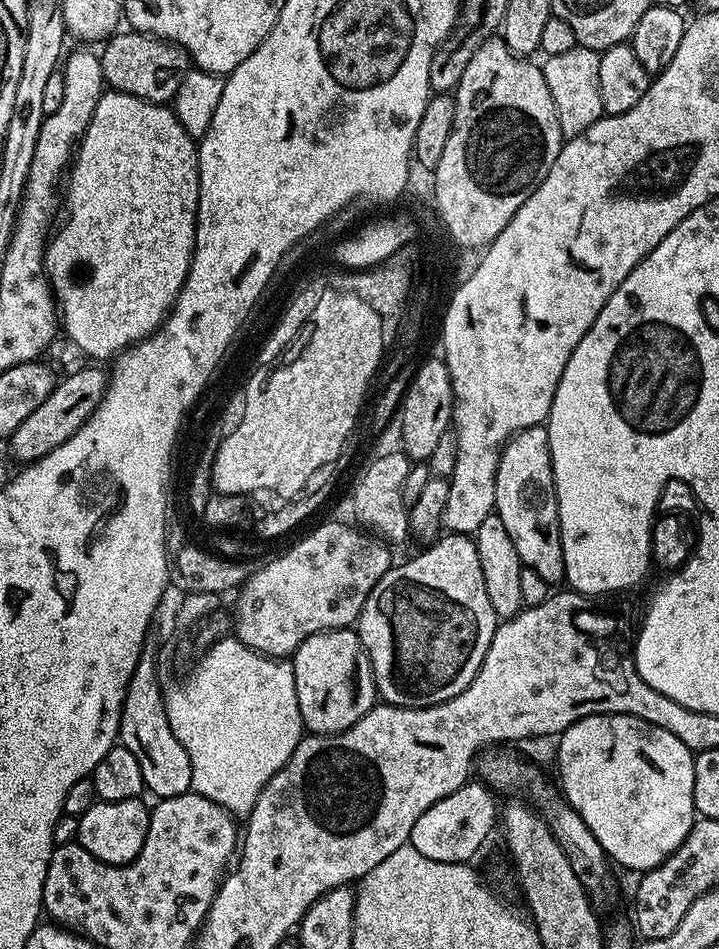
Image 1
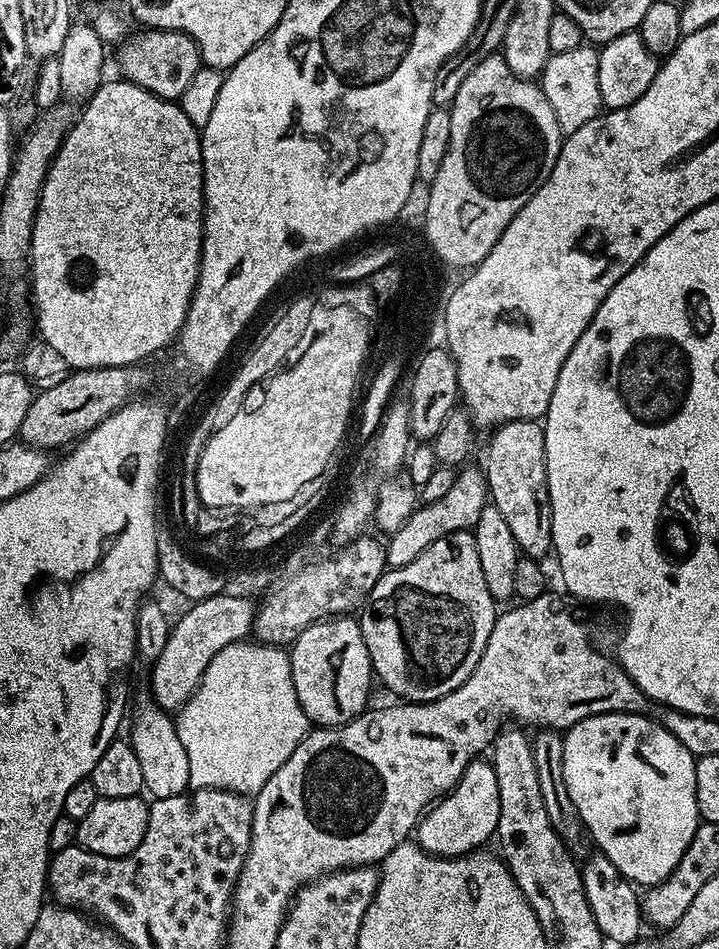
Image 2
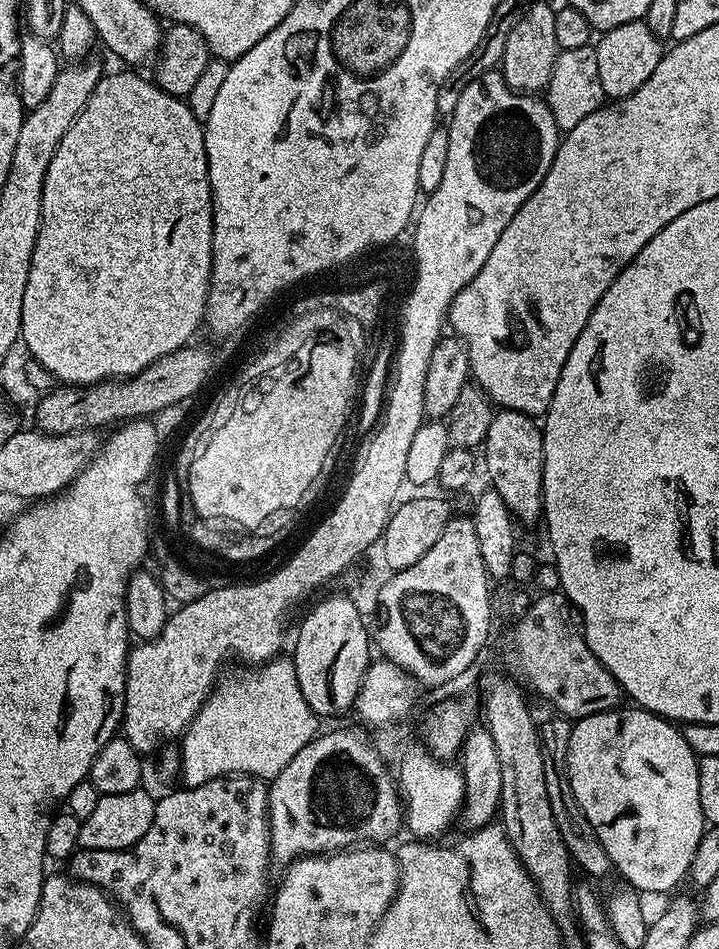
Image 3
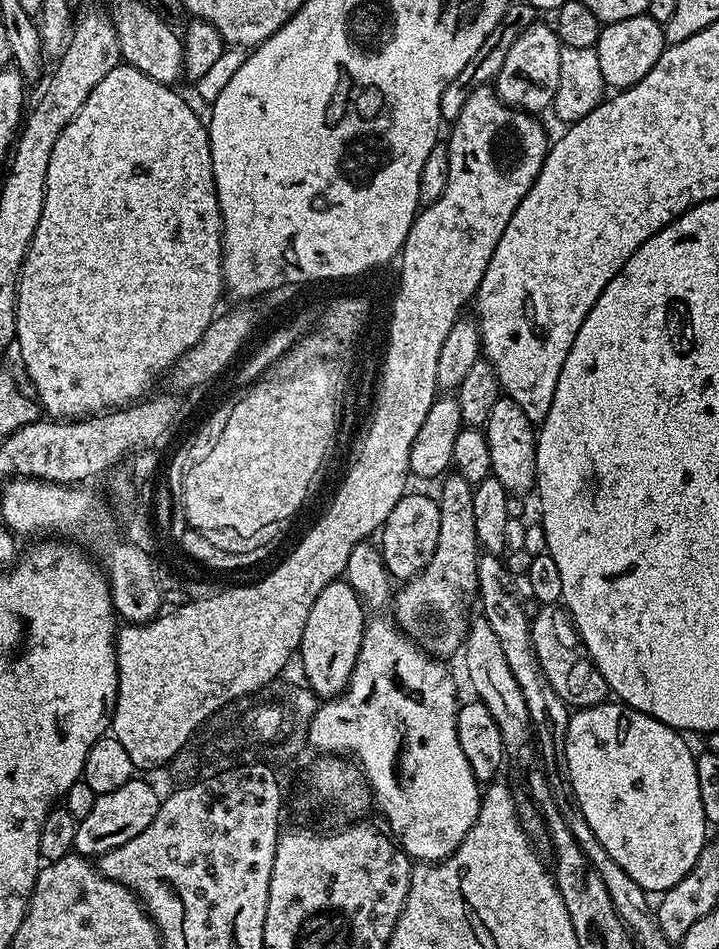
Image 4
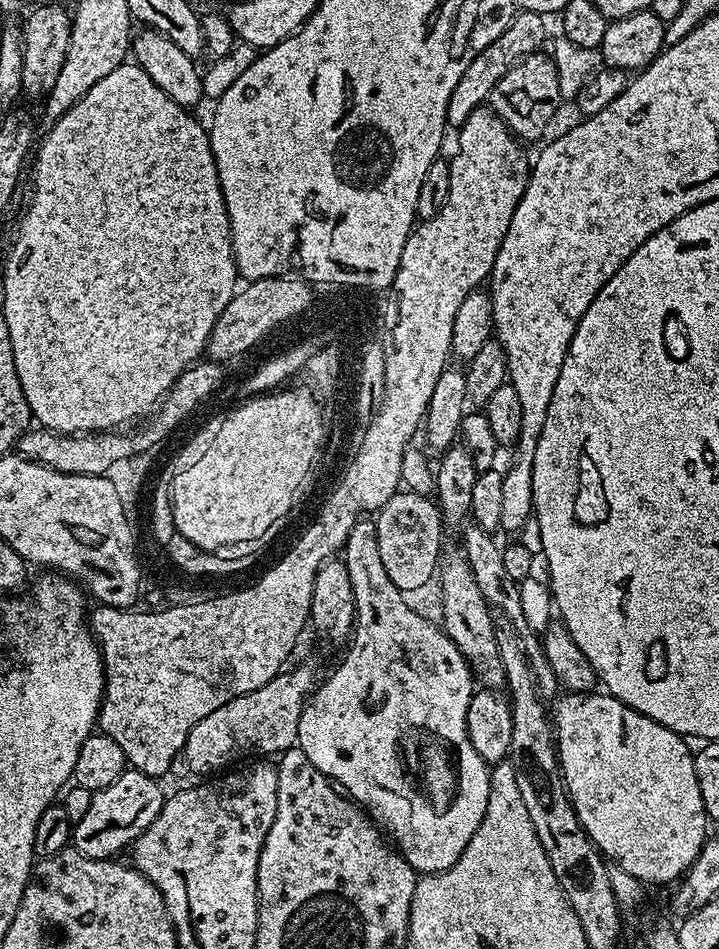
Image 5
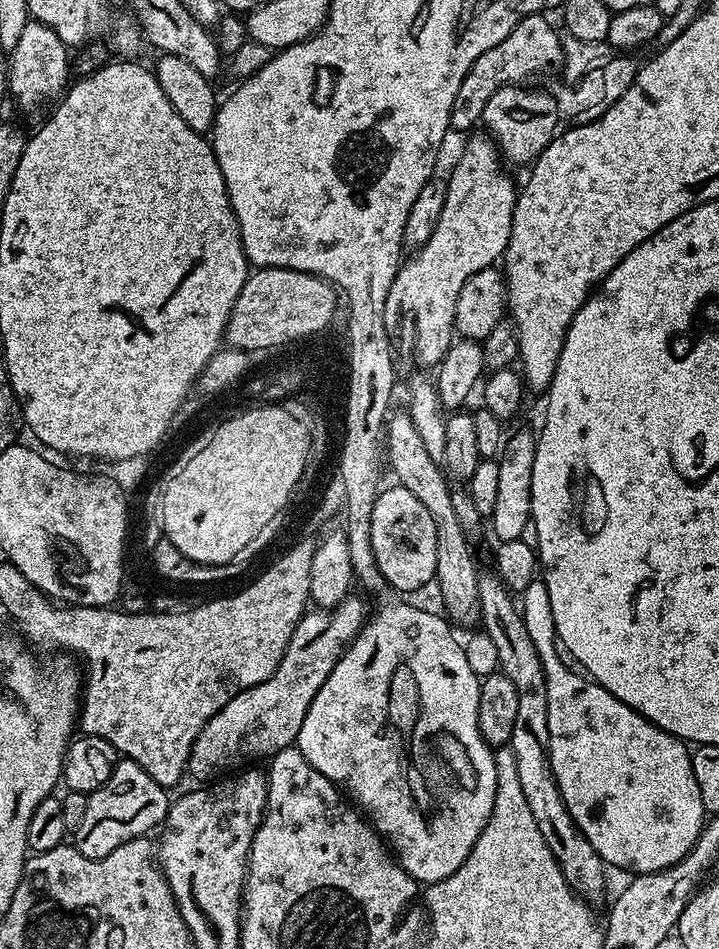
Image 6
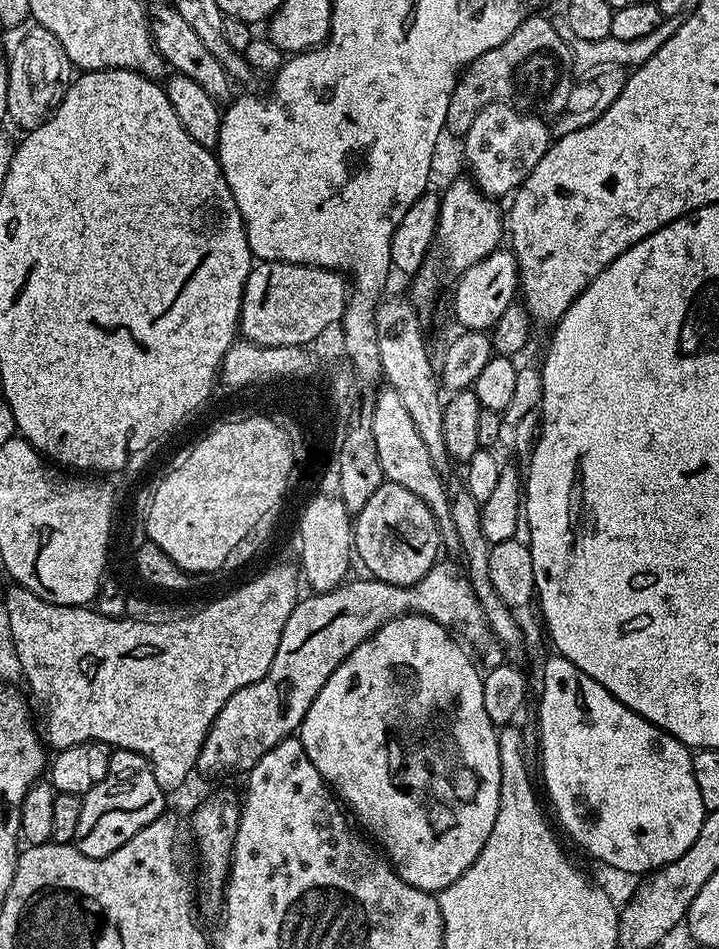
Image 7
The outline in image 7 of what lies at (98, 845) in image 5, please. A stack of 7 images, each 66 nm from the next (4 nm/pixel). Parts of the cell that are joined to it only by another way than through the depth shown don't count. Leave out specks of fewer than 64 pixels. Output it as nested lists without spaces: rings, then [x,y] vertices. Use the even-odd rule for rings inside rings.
[[[113,751],[110,770],[94,790],[85,792],[82,797],[82,814],[78,818],[75,846],[90,858],[102,858],[118,846],[130,842],[138,830],[150,826],[166,811],[166,793],[158,786],[148,759],[137,752]]]

